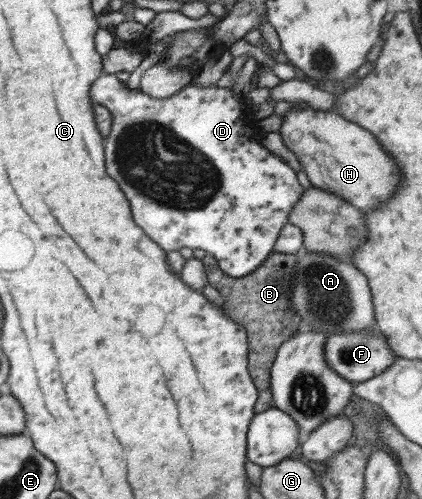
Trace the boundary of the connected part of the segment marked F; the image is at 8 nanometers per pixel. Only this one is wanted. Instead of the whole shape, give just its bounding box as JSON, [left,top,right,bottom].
[324,328,396,383]

